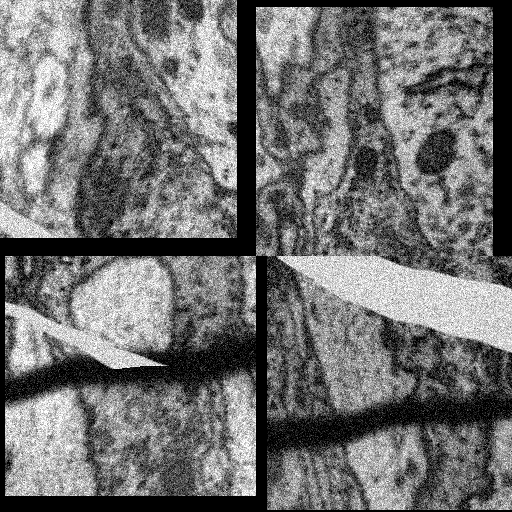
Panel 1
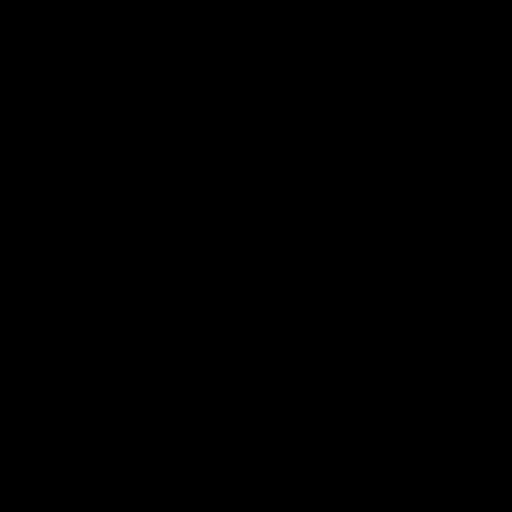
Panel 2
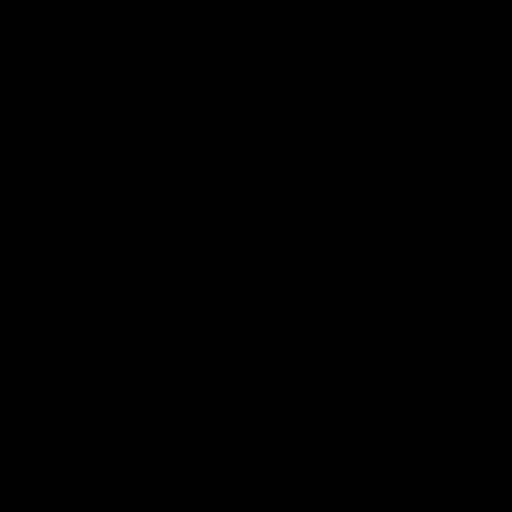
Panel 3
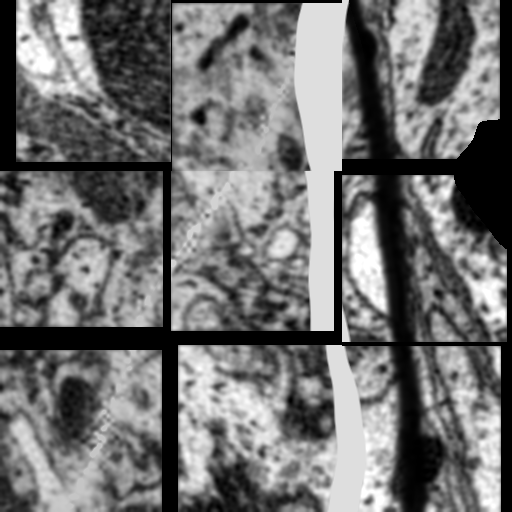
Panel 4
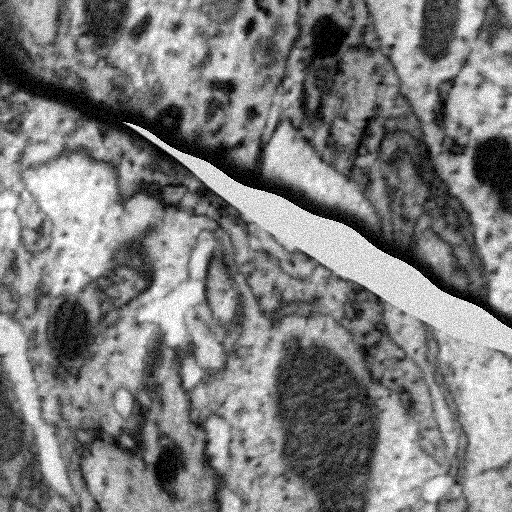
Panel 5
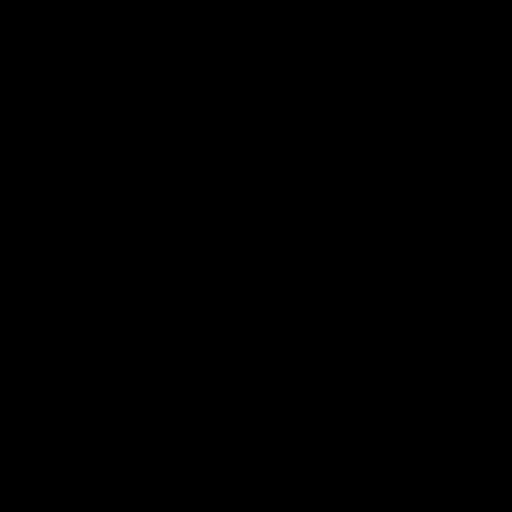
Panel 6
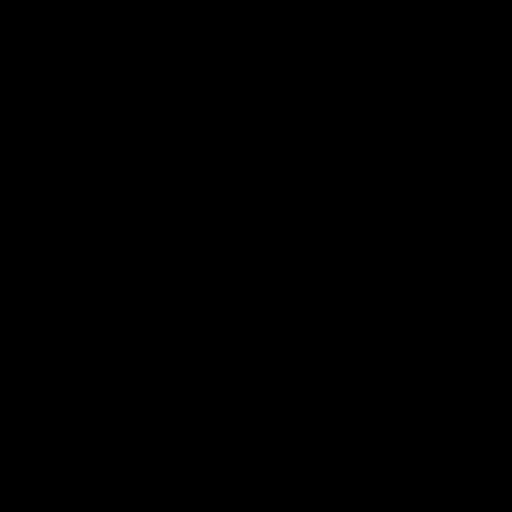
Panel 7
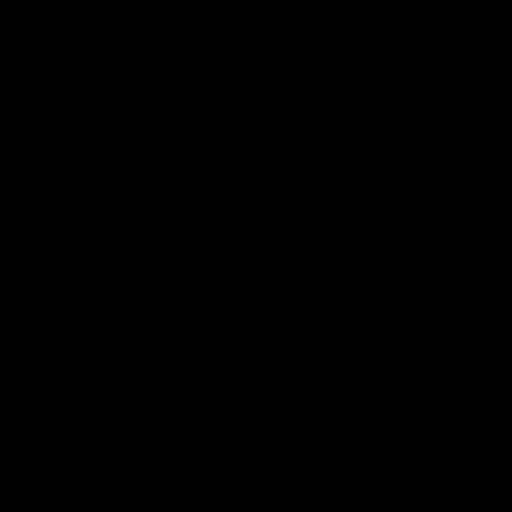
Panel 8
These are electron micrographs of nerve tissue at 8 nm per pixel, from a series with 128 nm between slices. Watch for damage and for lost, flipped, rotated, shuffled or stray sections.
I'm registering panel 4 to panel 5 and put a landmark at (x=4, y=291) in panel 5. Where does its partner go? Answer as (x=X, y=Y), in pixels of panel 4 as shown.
(x=12, y=369)

